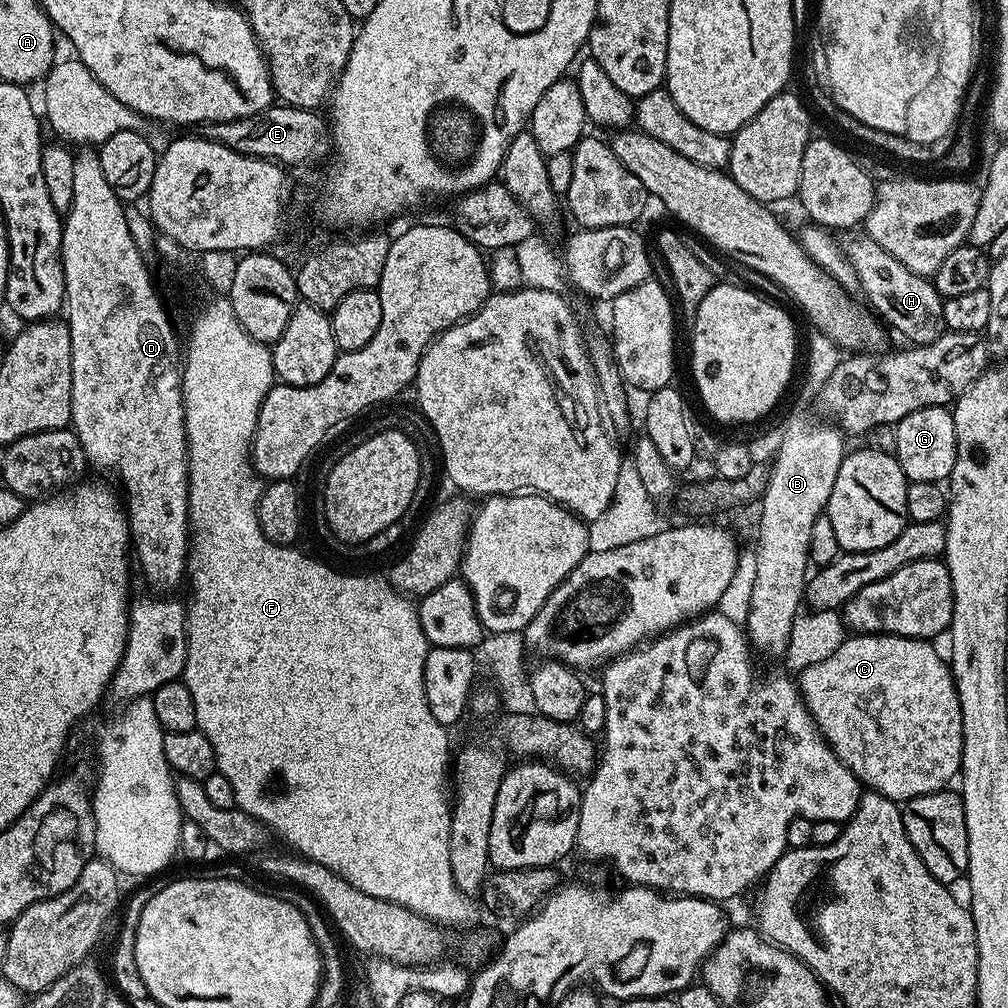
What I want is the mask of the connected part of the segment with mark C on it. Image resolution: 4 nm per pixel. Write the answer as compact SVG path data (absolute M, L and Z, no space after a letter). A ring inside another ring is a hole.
M852 634L849 635L834 654L815 662L809 668L801 671L798 676L800 695L808 708L812 720L824 741L834 750L837 758L843 762L856 776L865 789L882 794L897 802L913 800L915 796L925 796L931 792L941 791L945 786L957 779L962 758L962 710L956 693L956 683L952 680L952 670L947 659L936 653L935 643L926 640L915 640L909 636L894 636L891 634Z

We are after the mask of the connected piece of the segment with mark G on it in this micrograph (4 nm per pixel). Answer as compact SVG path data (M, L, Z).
M947 407L914 410L914 414L906 414L906 418L897 422L894 432L896 432L894 455L909 482L935 484L947 481L956 461L954 418Z

